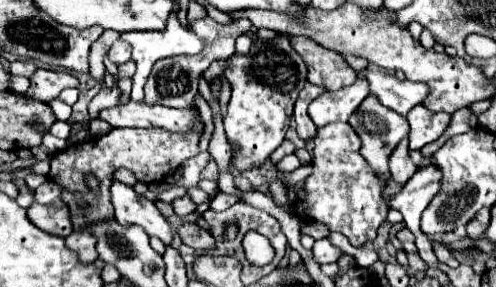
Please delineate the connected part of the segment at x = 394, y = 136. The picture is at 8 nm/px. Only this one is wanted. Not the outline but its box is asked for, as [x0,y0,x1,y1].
[349,96,409,180]

